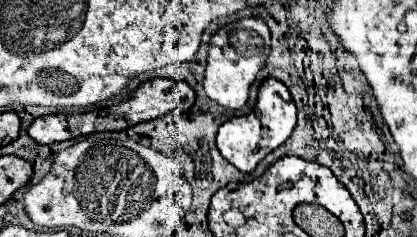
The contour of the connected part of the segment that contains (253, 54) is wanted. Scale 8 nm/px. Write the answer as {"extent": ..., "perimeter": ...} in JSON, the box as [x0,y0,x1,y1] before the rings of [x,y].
{"extent":[204,18,270,108],"perimeter":[[[240,18],[224,24],[210,38],[208,62],[204,70],[204,92],[210,100],[226,108],[242,108],[248,100],[250,84],[270,54],[270,30],[262,18]]]}

